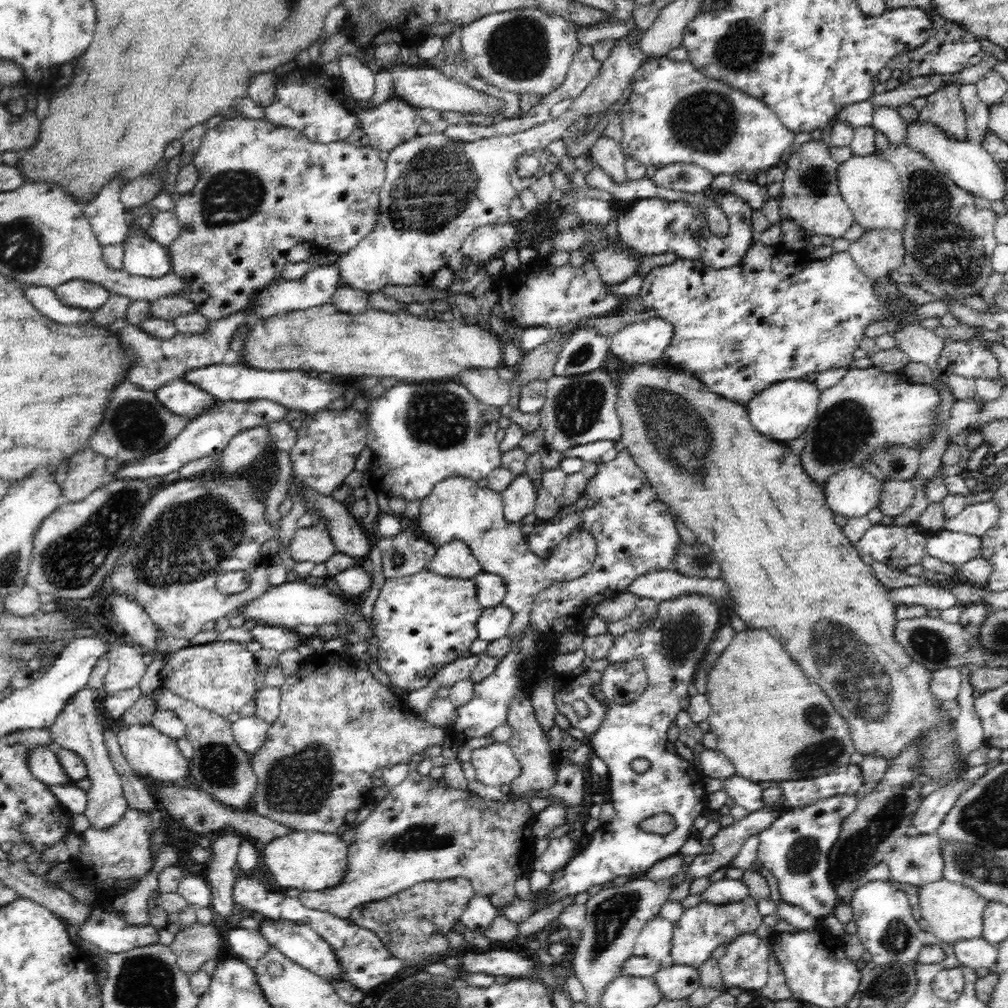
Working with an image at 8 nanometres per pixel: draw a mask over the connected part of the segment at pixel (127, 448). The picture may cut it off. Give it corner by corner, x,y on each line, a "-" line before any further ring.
126,380
119,384
107,400
103,422
95,428
95,434
90,438
90,448
108,459
118,460
120,464
130,459
146,459
162,452
189,422
188,417
170,412
160,404
154,391
141,389

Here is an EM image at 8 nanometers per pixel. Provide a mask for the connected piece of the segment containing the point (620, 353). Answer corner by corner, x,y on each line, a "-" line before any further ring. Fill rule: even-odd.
646,318
625,325
610,338
612,358
622,362
652,363
662,354
672,340
674,329
662,318

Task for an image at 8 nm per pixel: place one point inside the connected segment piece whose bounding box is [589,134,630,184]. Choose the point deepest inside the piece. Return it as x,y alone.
606,153

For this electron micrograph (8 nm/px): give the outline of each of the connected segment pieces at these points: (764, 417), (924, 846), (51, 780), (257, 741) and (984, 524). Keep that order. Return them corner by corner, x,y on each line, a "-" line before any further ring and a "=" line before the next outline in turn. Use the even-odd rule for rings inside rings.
803,379
771,384
745,403
748,418
761,435
785,444
787,441
803,436
807,431
808,425
816,416
820,393
814,382
=
918,835
890,850
884,860
890,866
893,882
923,887
943,879
944,857
940,855
939,835
=
50,746
32,748
32,752
28,752
28,768
32,771
33,778
48,787
72,784
=
256,716
240,717
231,724
231,730
238,746
244,752
253,754
266,742
270,726
=
992,499
967,506
954,518
948,518
943,528
948,531
982,536
1000,518
1000,507

